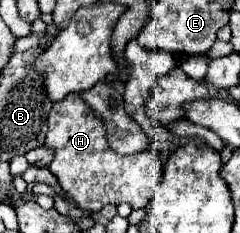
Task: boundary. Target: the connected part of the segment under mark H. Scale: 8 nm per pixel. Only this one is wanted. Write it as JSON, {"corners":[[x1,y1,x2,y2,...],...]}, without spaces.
{"corners":[[68,94,66,100,52,106,48,116,46,146,54,150,54,160,48,166,58,178,60,186,80,208,98,212,106,204,130,204,132,208,144,208,156,186,162,182,163,163,154,152,140,152,136,156,118,156,106,144,104,122,88,108,80,94]]}

